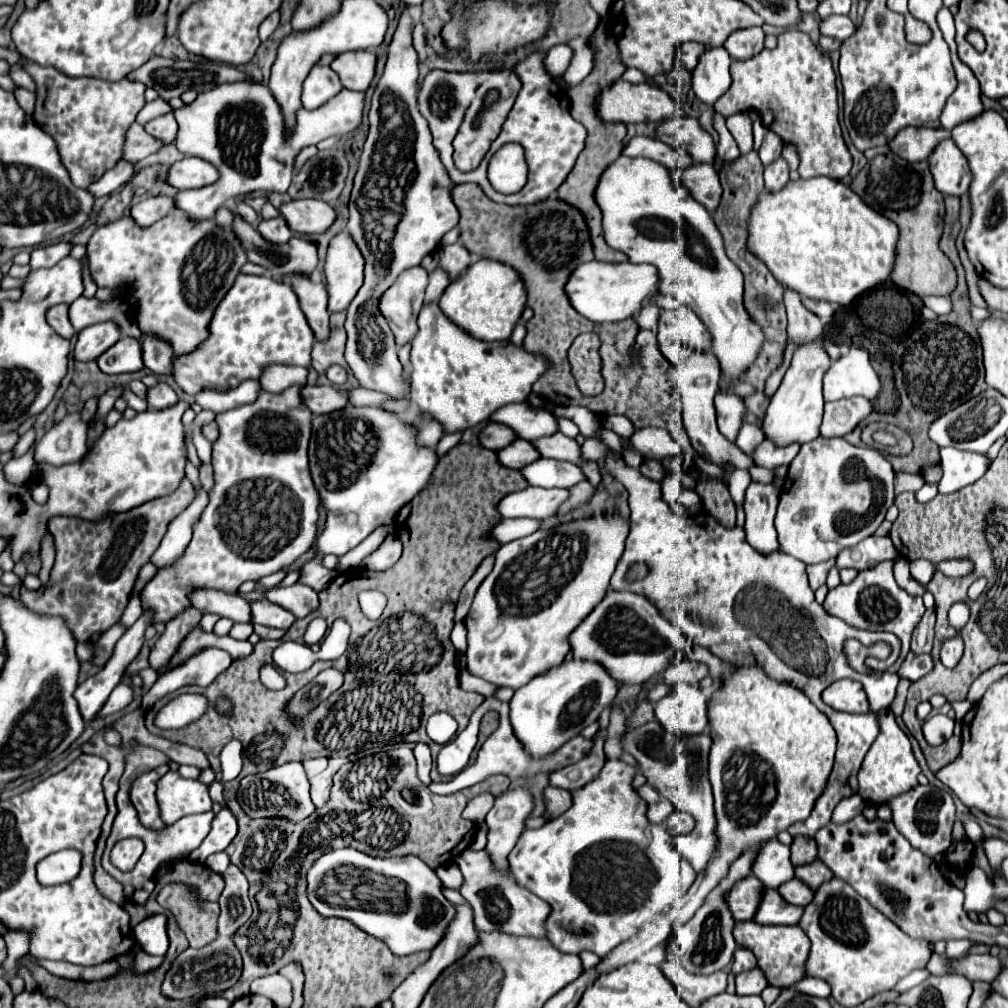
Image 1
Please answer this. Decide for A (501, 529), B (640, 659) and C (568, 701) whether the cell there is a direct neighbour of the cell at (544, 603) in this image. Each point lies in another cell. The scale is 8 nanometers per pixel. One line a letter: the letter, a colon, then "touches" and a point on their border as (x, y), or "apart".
A: touches (523, 536)
B: touches (585, 619)
C: touches (540, 674)

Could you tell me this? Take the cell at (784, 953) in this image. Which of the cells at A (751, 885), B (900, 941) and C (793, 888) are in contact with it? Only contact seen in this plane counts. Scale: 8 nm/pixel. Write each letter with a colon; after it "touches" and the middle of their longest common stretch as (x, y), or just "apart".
A: touches (744, 920)
B: touches (809, 949)
C: apart

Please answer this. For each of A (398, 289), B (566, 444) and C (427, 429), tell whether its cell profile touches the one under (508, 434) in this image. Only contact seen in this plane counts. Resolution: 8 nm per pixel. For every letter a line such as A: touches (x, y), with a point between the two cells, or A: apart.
A: apart
B: apart
C: apart

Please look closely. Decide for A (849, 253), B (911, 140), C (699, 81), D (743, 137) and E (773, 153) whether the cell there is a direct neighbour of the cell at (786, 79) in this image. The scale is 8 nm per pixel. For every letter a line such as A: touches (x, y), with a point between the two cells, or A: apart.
A: touches (821, 175)
B: apart
C: touches (729, 85)
D: touches (739, 112)
E: touches (777, 135)

